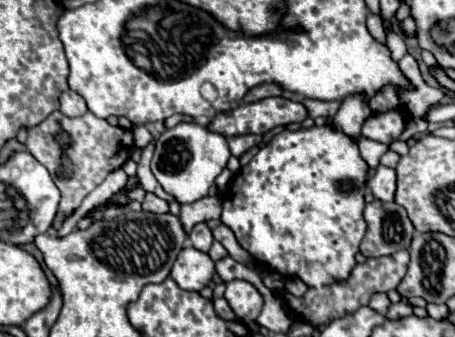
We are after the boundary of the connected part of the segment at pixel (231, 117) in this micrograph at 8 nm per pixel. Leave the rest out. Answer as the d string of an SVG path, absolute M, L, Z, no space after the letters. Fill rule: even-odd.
M268 97L254 103L242 103L232 111L218 113L208 129L224 137L236 137L246 133L266 133L280 125L302 123L308 117L306 107L286 97Z

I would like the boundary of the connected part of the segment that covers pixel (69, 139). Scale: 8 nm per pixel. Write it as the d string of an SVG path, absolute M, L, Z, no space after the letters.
M54 111L40 125L28 129L26 149L50 171L56 187L62 193L60 211L54 223L54 227L60 229L64 215L70 215L74 209L78 209L82 199L94 191L108 177L108 173L120 169L130 159L134 137L132 131L110 125L106 119L100 119L90 111L74 119Z

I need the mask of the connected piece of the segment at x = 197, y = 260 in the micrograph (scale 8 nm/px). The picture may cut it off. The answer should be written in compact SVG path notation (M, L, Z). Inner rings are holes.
M194 247L184 249L178 255L170 273L170 277L178 283L178 287L186 291L204 289L212 281L212 275L214 275L214 261L206 253L196 251Z

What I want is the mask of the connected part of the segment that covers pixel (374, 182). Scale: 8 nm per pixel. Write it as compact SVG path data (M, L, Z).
M378 165L376 175L368 181L368 187L372 189L374 197L380 201L394 201L396 191L396 171L384 165Z

